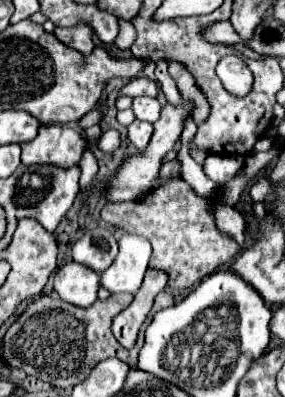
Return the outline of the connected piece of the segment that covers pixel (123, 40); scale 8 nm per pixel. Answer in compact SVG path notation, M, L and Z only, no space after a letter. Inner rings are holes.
M118 20L118 23L119 36L117 36L117 46L119 46L121 50L127 50L127 48L131 48L131 44L133 44L135 30L133 30L133 26L131 26L129 22L125 22L125 20Z

